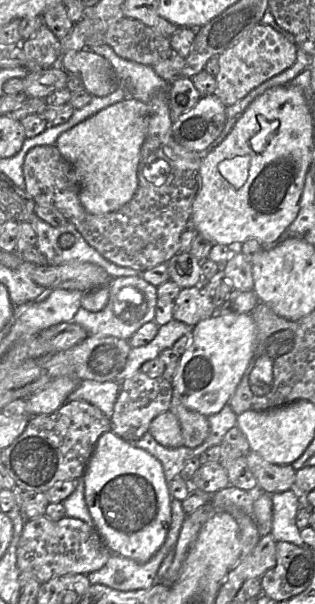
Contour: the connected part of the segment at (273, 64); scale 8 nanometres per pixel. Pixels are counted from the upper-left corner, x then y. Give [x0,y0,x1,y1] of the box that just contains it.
[214,23,298,107]

